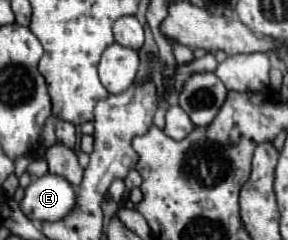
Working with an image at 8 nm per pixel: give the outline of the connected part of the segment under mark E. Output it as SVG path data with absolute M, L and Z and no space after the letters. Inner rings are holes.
M46 173L26 187L20 207L30 221L58 221L74 209L74 197L76 191L66 179Z

